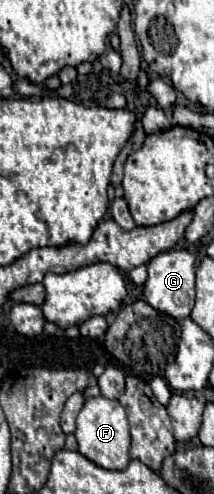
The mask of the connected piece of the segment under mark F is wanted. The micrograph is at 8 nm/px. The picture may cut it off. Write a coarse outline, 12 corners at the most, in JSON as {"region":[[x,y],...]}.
{"region":[[86,398],[78,452],[106,470],[130,462],[126,410]]}

